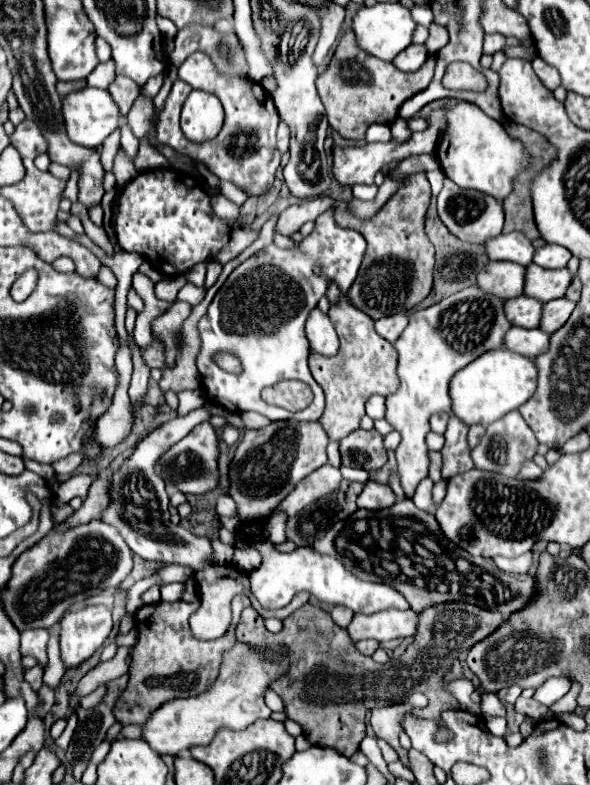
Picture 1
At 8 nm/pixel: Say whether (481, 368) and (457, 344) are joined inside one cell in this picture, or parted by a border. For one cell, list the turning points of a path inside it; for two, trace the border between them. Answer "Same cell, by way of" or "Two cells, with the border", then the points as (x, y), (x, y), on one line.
Two cells, with the border (452, 378), (455, 374), (459, 374), (461, 370), (464, 370), (464, 367), (471, 365), (472, 361), (479, 359), (480, 355), (491, 350), (501, 349)

